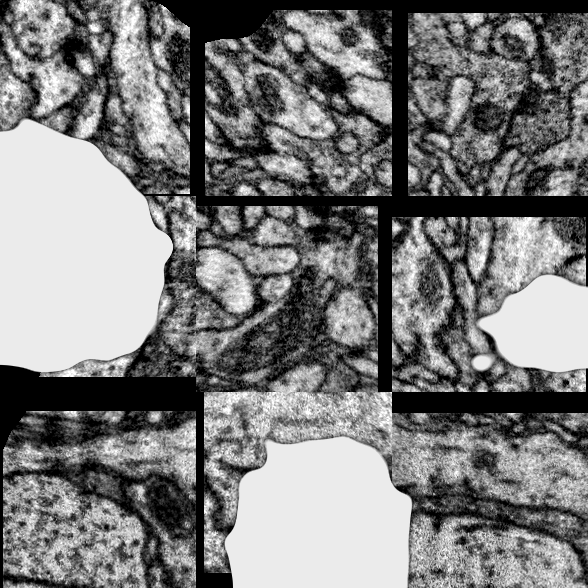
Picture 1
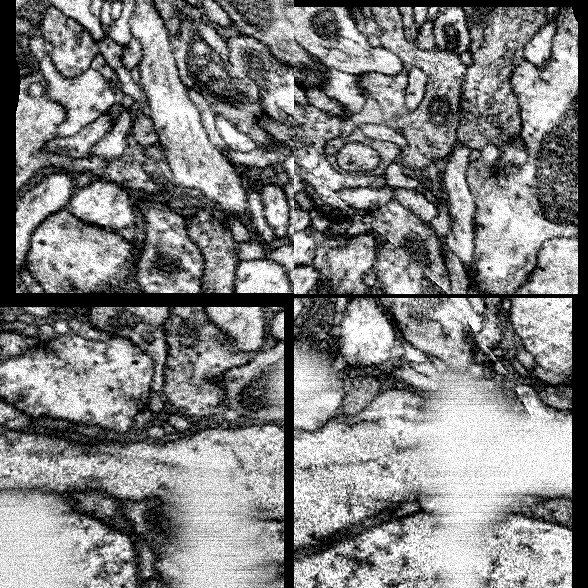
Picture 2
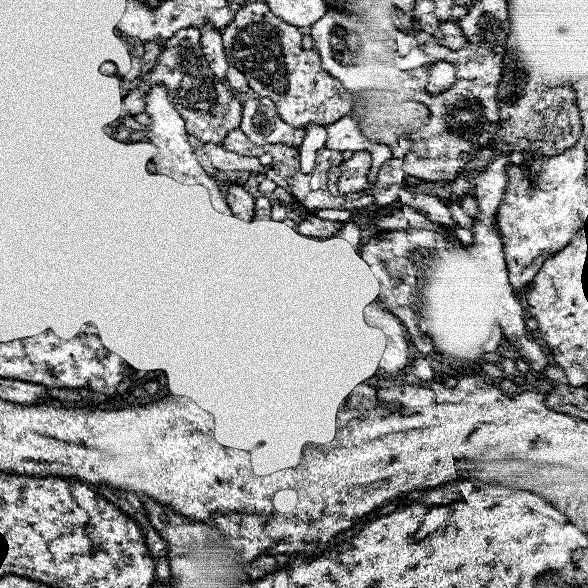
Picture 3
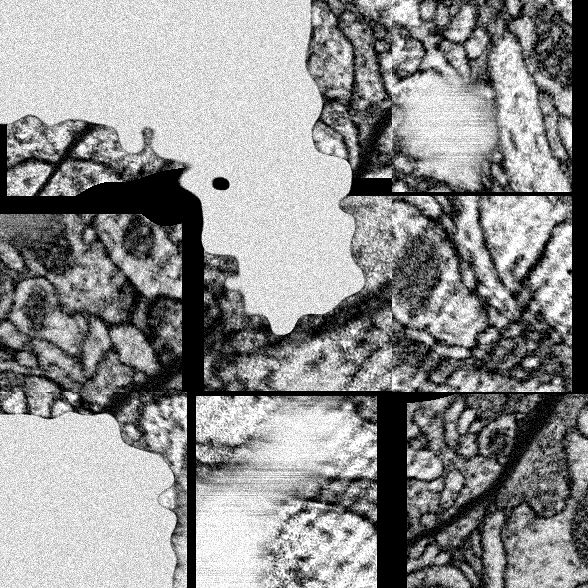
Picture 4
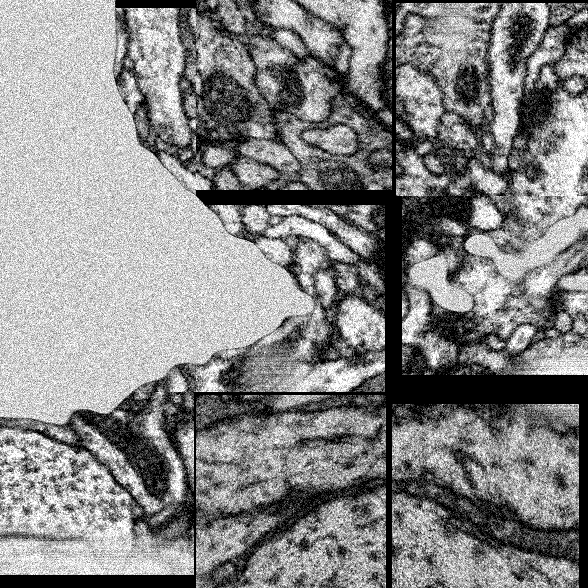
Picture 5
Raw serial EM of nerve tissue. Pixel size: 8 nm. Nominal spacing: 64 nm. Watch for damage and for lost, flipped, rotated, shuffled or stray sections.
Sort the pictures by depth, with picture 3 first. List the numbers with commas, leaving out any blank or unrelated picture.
3, 4, 2, 1, 5

